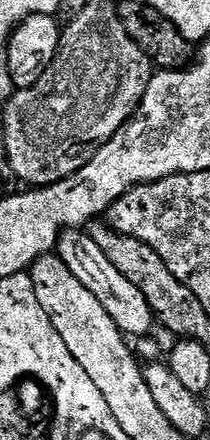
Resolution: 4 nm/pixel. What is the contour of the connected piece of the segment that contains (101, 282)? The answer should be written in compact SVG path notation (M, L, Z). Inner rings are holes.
M87 231L61 232L59 240L56 241L55 251L60 260L66 262L66 266L70 266L70 274L74 274L74 278L78 278L78 282L82 282L82 286L86 286L86 290L90 290L90 294L94 294L94 298L98 298L102 306L106 306L106 314L114 318L114 322L125 337L144 336L151 330L152 324L154 328L152 311L146 298L142 298L138 286L134 286L134 282L126 282L126 278L122 278L122 274L118 274L118 270L114 270L110 262L106 262L106 254L98 250L94 238L90 238Z

